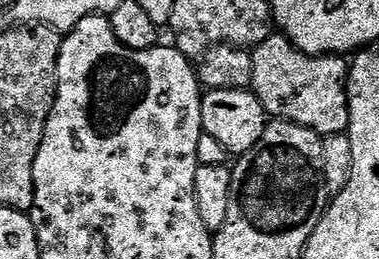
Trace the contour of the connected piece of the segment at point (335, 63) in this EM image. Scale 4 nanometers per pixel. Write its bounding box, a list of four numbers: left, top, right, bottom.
[251,33,350,137]

